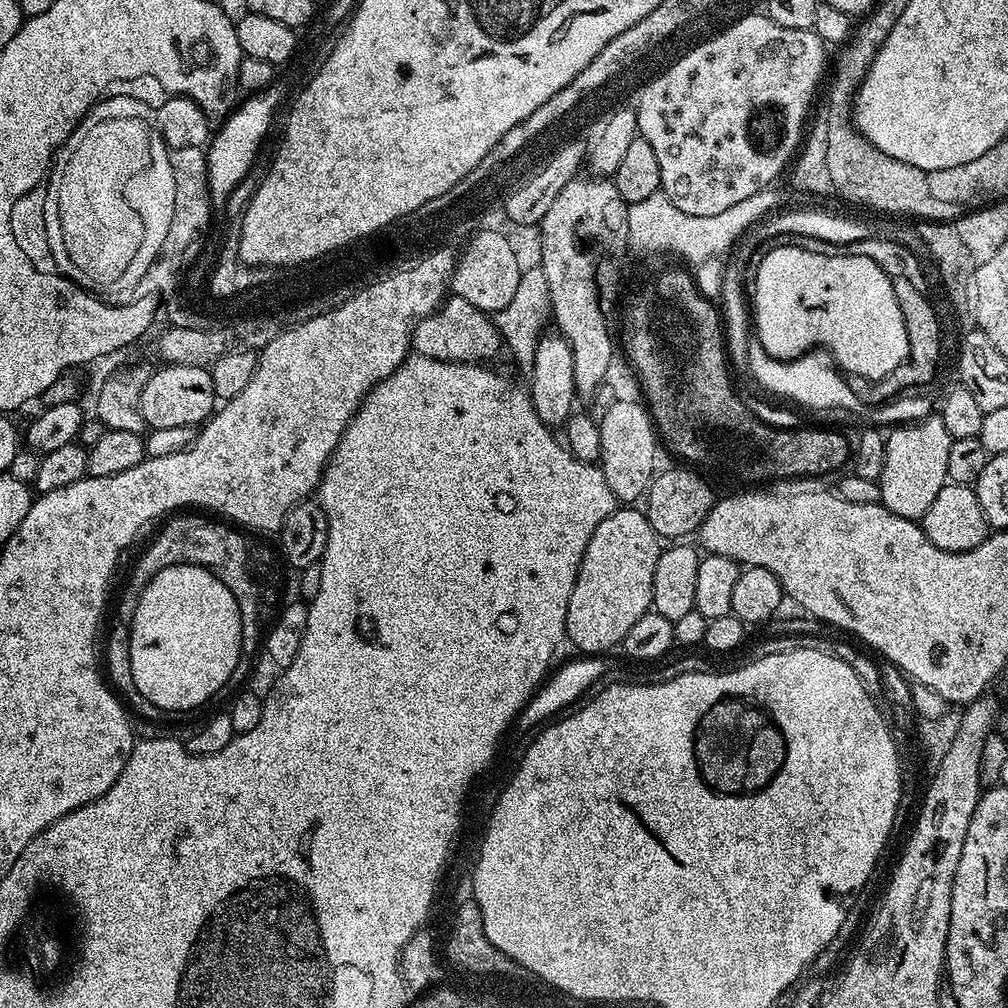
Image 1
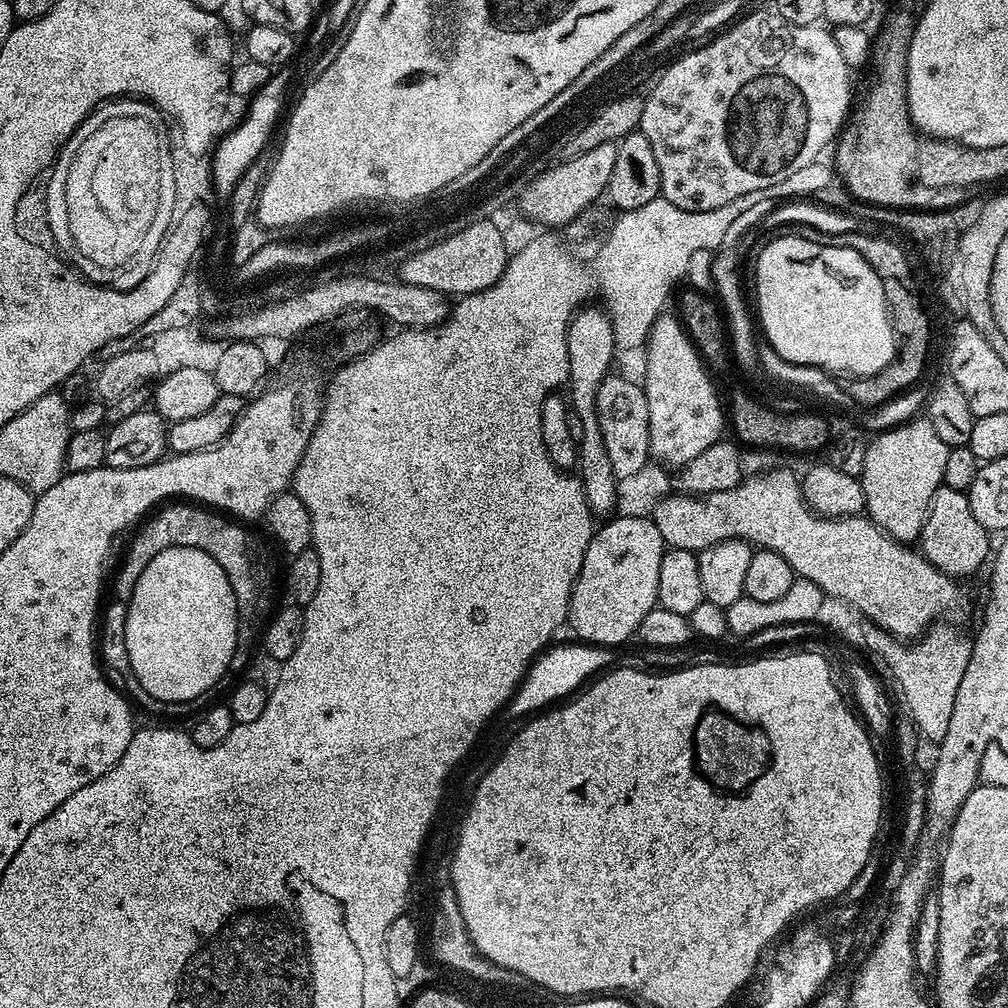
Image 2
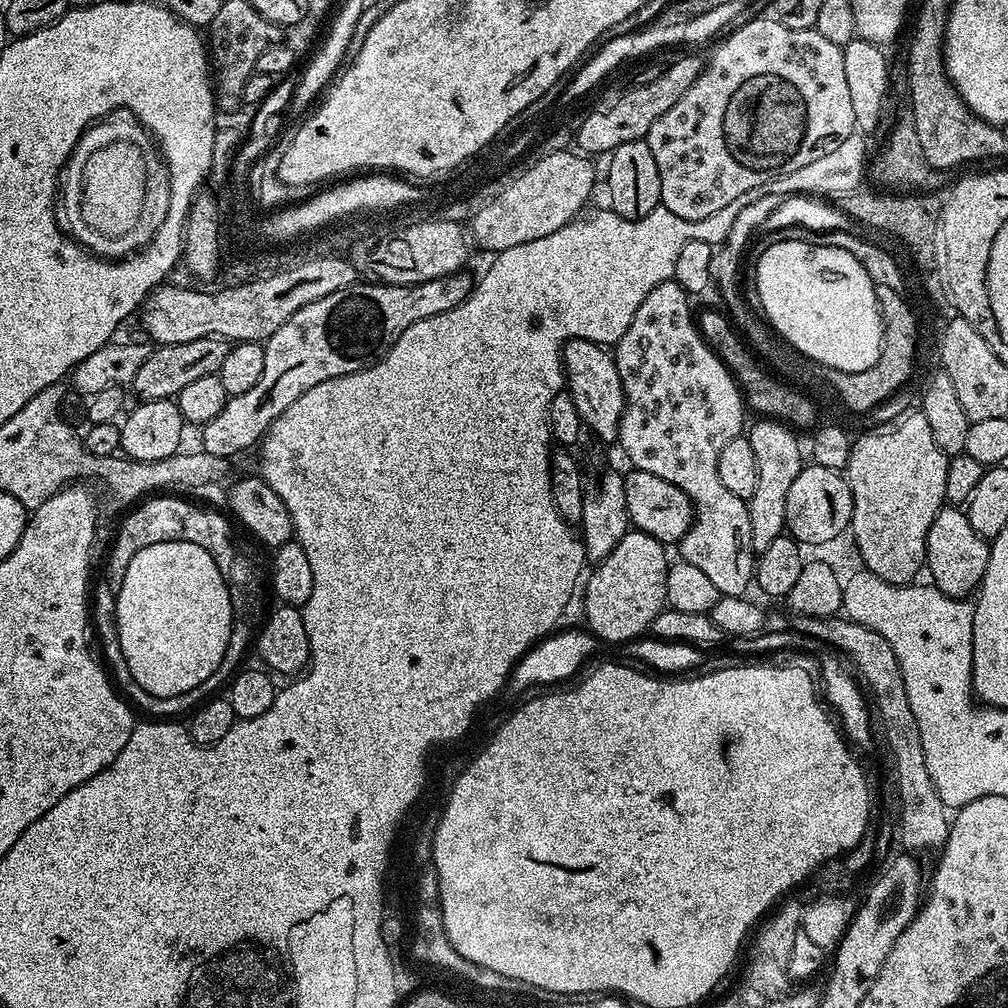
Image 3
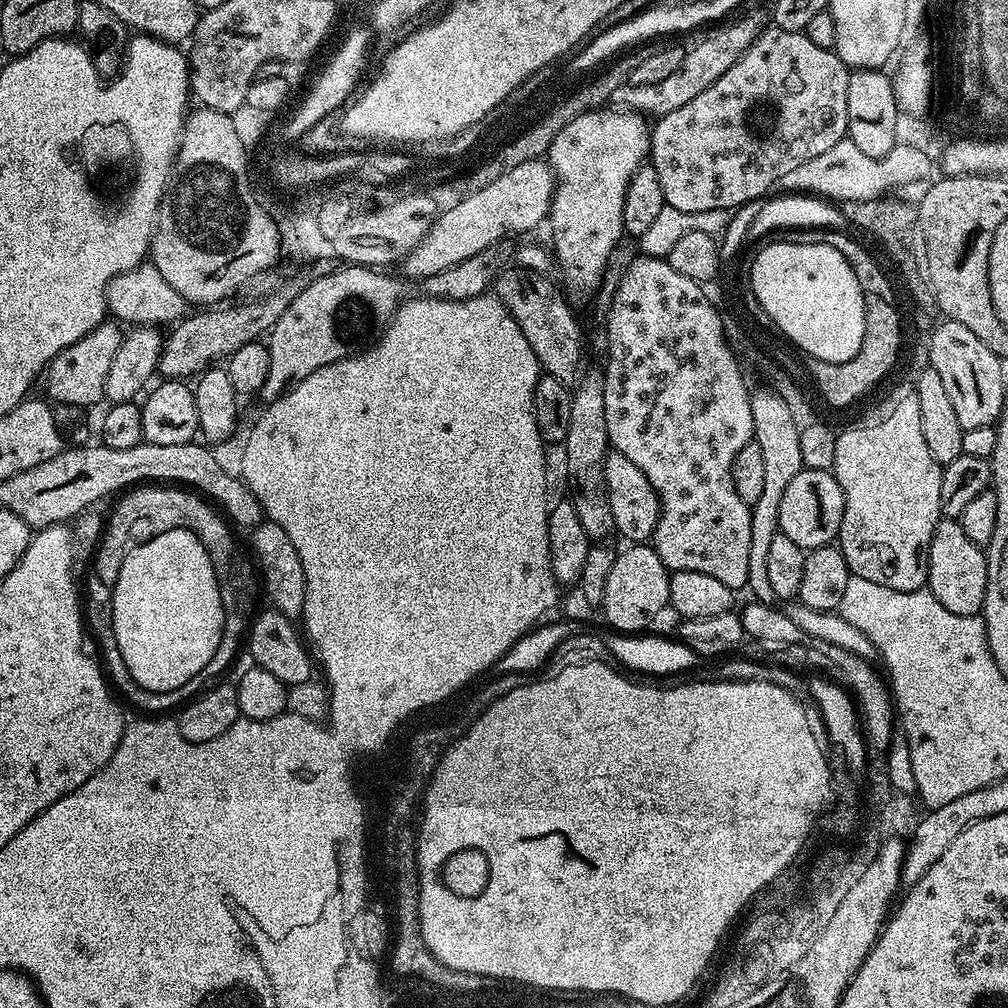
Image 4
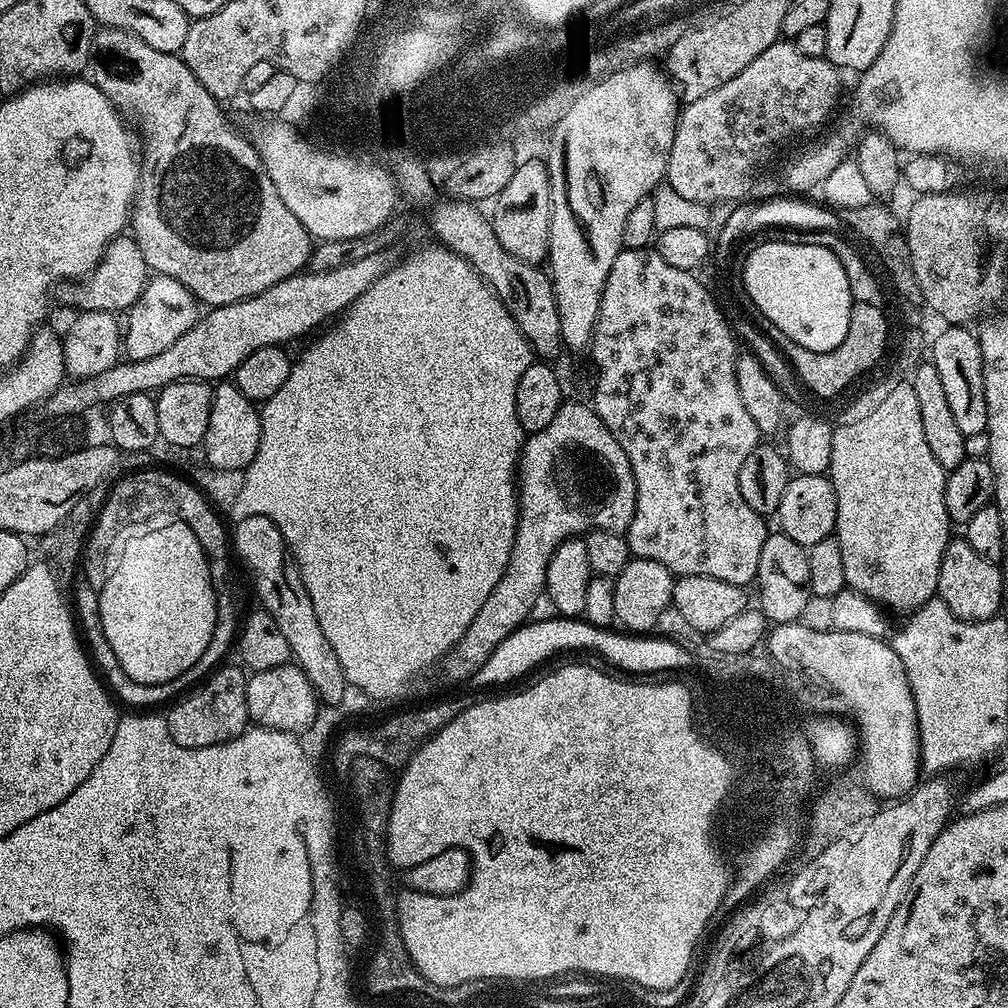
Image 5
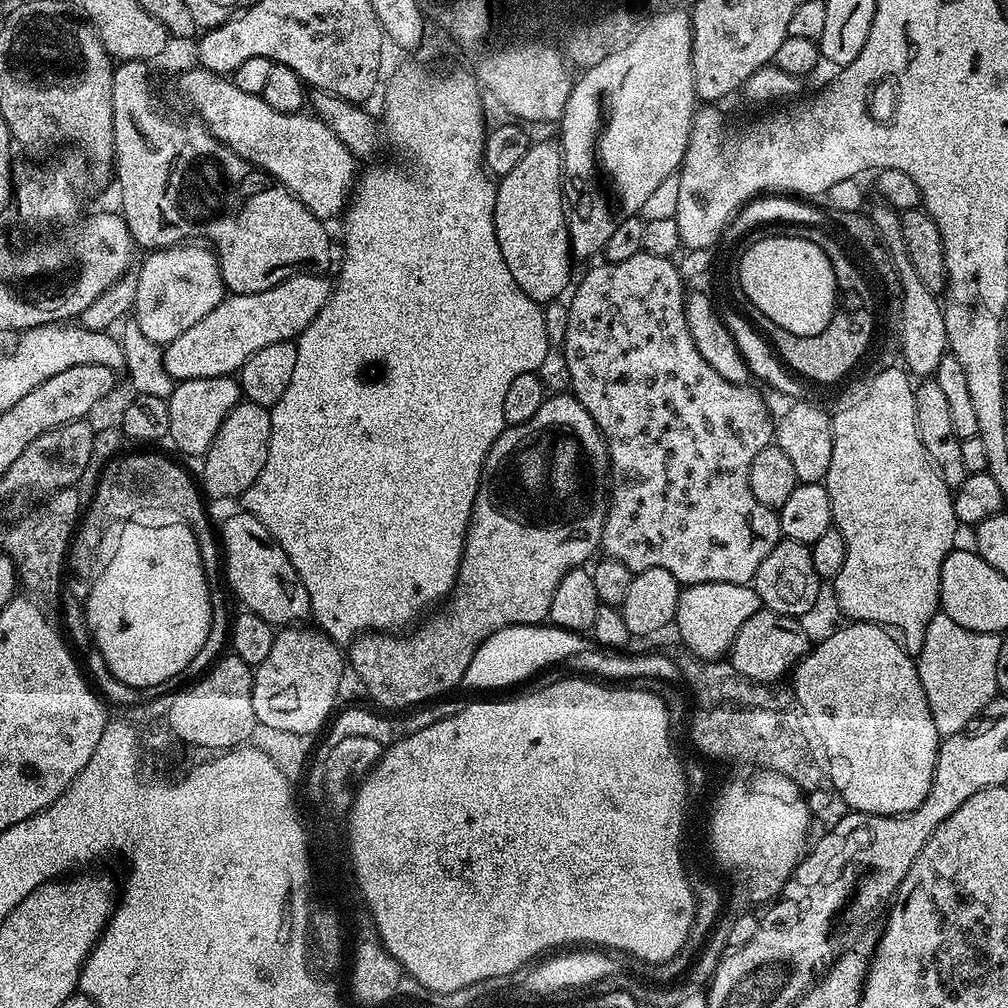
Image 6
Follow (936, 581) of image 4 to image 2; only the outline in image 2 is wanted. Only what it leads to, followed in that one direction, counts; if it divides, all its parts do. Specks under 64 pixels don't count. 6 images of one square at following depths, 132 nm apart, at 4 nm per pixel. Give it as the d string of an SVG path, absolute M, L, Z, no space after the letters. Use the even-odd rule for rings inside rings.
M941 486L934 494L932 505L928 507L928 517L920 532L918 548L922 555L947 576L972 576L984 563L984 567L989 563L988 540L990 534L970 510L967 492Z

